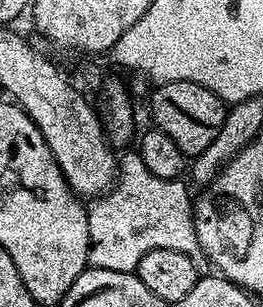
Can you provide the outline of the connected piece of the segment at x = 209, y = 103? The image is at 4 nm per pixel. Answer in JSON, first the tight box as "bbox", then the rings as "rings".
{"bbox":[150,81,227,157],"rings":[[[172,81],[160,83],[153,88],[155,91],[150,97],[150,115],[154,118],[153,126],[157,130],[168,133],[172,141],[187,157],[199,156],[208,145],[216,140],[224,125],[227,104],[223,103],[216,93],[204,89],[204,85],[196,85],[192,81]]]}

